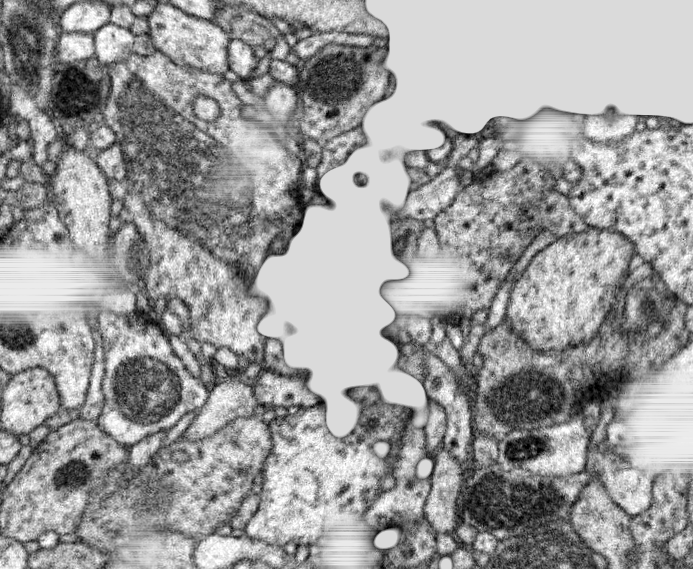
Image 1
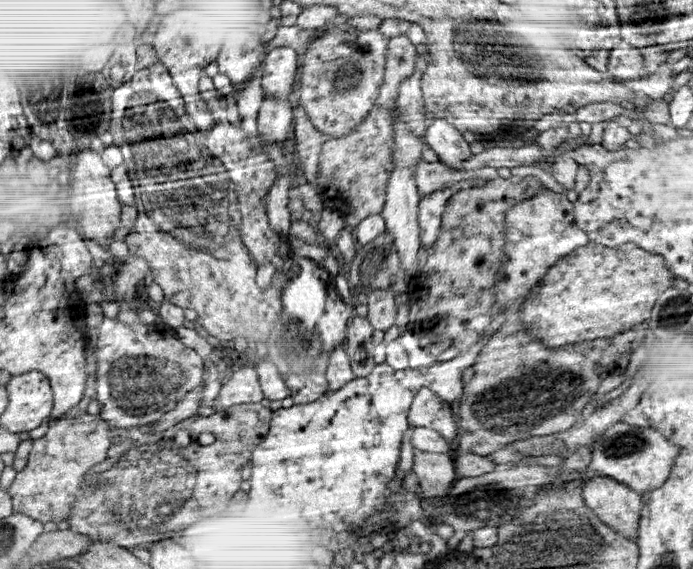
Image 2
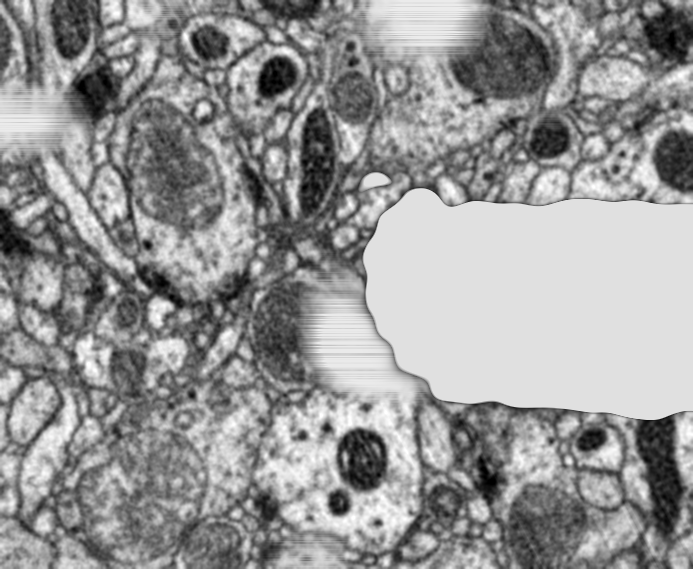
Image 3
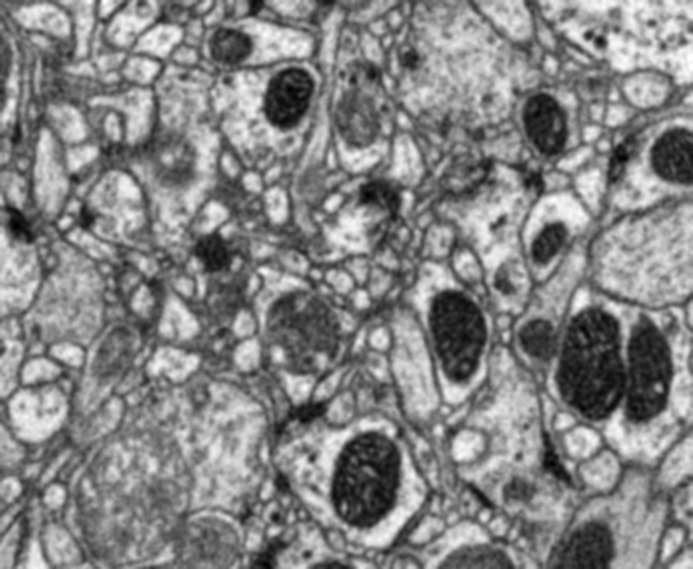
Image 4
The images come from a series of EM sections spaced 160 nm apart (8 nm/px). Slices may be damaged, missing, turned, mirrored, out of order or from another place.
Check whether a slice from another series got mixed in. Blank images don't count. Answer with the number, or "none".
none

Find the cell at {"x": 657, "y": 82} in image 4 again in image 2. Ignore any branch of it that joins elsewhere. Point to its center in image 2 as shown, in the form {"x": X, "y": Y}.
{"x": 491, "y": 66}

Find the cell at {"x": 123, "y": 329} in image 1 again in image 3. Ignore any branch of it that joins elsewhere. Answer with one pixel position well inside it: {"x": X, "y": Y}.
{"x": 130, "y": 370}

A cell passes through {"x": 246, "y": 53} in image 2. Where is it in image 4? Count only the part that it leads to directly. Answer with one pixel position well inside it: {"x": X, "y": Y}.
{"x": 265, "y": 113}

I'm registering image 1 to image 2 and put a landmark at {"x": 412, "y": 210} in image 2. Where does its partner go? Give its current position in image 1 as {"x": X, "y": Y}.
{"x": 409, "y": 218}

